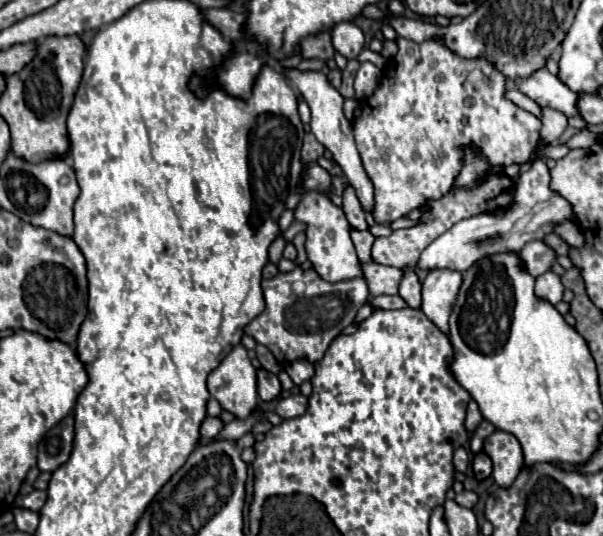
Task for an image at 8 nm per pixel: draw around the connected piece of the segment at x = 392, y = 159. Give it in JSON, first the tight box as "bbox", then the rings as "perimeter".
{"bbox":[354,38,540,224],"perimeter":[[[398,38],[398,54],[394,56],[392,60],[392,72],[386,74],[380,82],[380,86],[374,90],[374,94],[370,98],[366,98],[362,104],[360,104],[360,114],[356,116],[354,120],[354,140],[356,140],[356,148],[360,152],[360,158],[362,158],[362,166],[370,178],[370,182],[374,184],[374,222],[376,224],[390,224],[392,220],[396,218],[402,218],[406,216],[410,210],[416,210],[420,208],[424,202],[428,200],[436,200],[440,196],[444,196],[450,188],[452,188],[452,182],[456,178],[456,174],[460,172],[460,156],[462,156],[462,150],[460,146],[462,144],[474,144],[474,146],[480,146],[482,148],[482,156],[486,156],[490,160],[492,166],[510,166],[514,162],[518,164],[524,164],[528,162],[530,154],[534,152],[536,144],[538,144],[538,138],[540,138],[540,118],[536,118],[534,114],[518,108],[514,102],[506,100],[504,98],[504,90],[506,90],[506,78],[492,66],[488,64],[484,58],[478,58],[478,60],[464,60],[460,56],[456,56],[454,52],[450,52],[440,40],[426,40],[422,44],[416,44],[412,40],[406,40],[406,38]]]}

